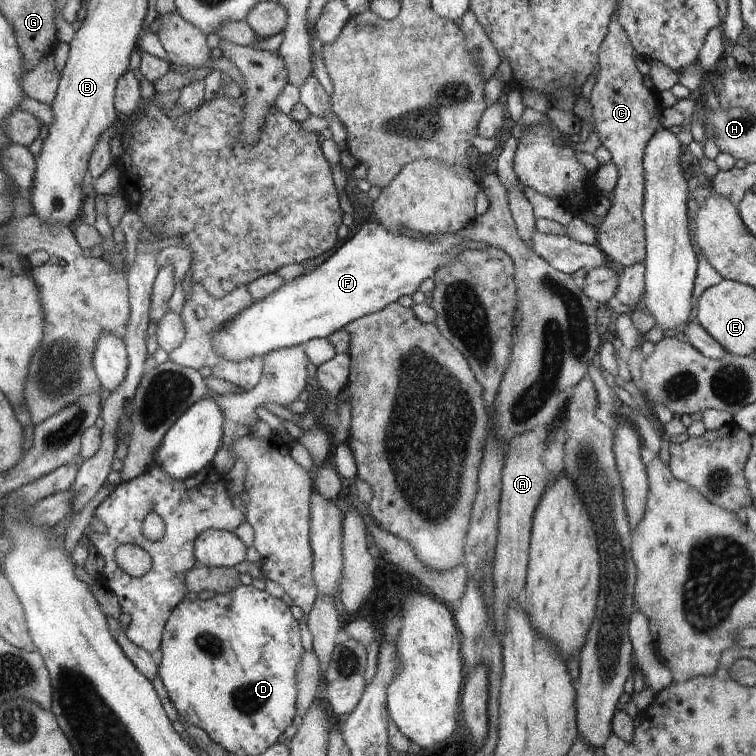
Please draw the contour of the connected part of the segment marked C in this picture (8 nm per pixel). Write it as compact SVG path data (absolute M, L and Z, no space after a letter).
M611 20L607 35L604 37L599 50L599 71L592 88L589 103L593 106L593 118L598 131L601 145L610 152L611 162L618 169L618 180L609 194L611 206L607 215L598 218L594 227L597 231L597 245L608 255L608 258L620 262L622 266L629 267L645 260L645 222L643 217L644 196L644 167L643 156L646 143L652 135L662 127L655 112L660 107L658 93L646 88L642 83L643 76L635 65L636 52L629 42L626 31L617 20Z

